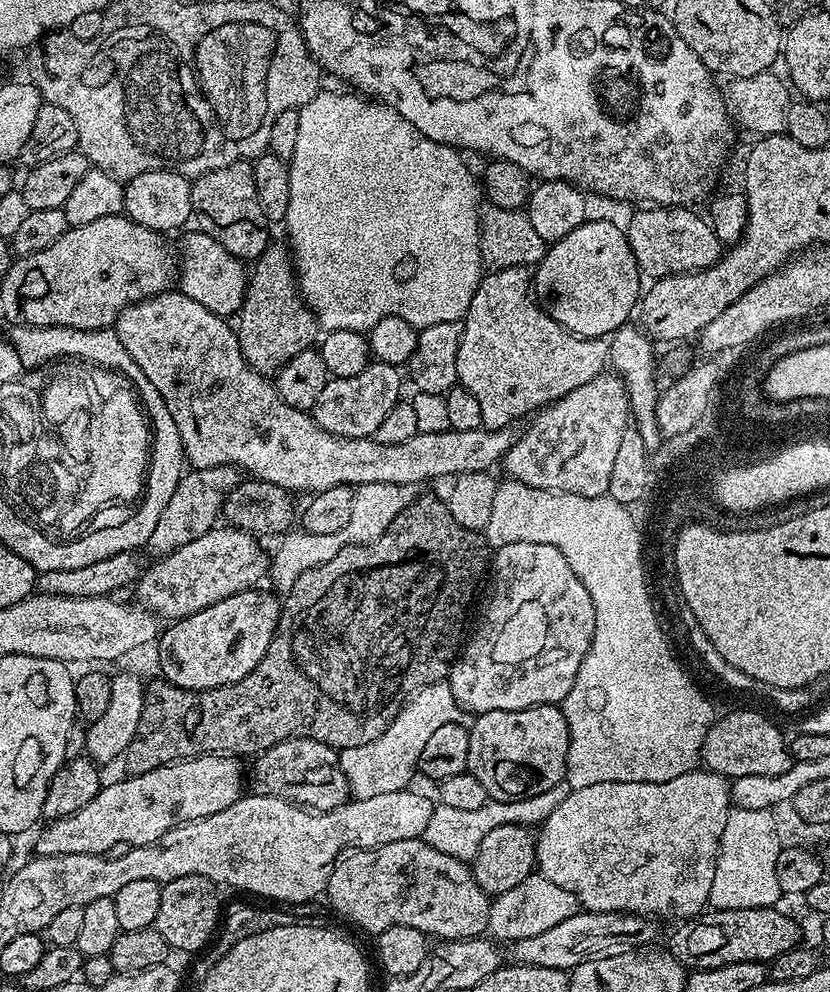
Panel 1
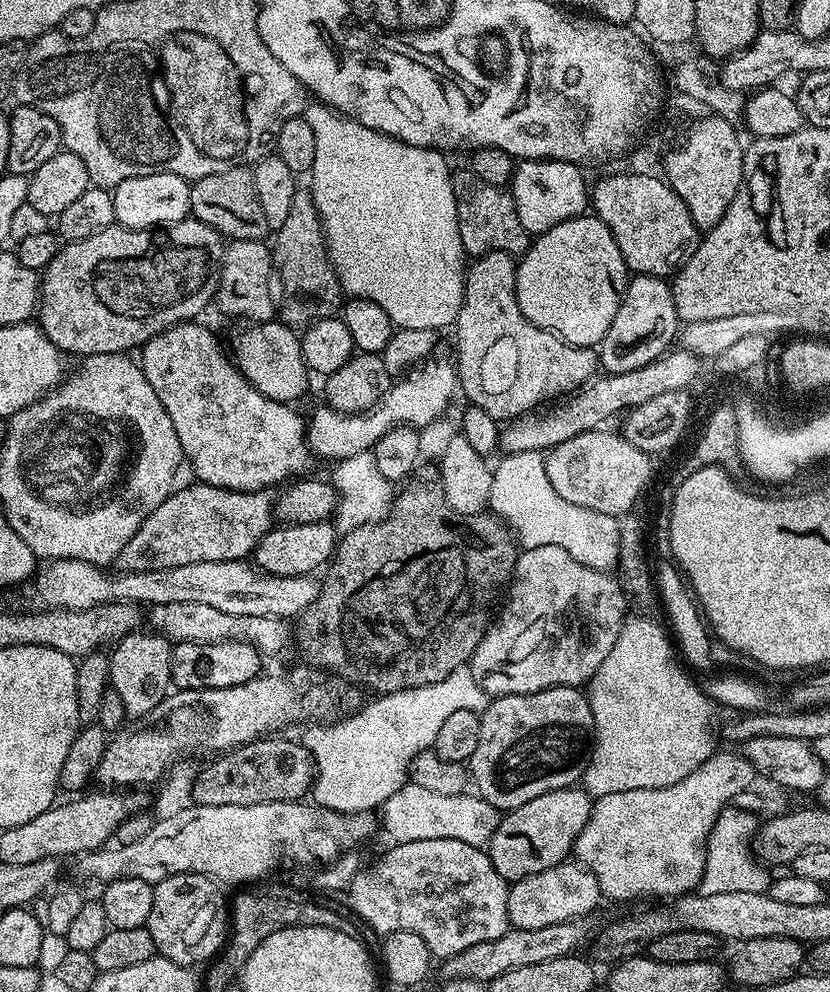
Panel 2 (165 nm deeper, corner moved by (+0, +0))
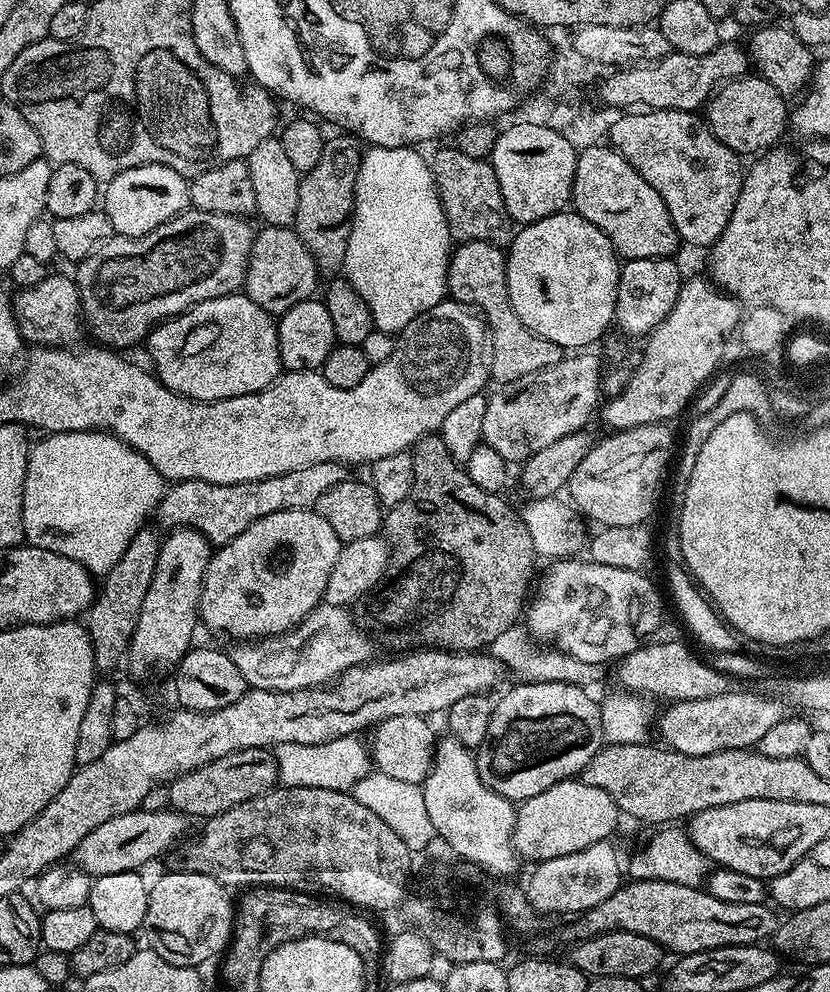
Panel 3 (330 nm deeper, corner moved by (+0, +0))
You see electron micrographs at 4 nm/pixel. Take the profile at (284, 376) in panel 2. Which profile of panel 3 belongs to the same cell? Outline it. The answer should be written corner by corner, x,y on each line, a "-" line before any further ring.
233,294
207,300
148,333
151,367
157,380
188,400
211,402
261,392
282,374
276,325
273,313
262,310
249,296

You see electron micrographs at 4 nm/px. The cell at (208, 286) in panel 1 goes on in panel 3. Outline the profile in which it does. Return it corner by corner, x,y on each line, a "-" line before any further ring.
264,226
252,237
252,250
248,259
248,269
244,275
243,295
249,296
262,310
279,314
290,310
303,300
313,299
316,292
318,269
310,250
298,238
295,227
273,228

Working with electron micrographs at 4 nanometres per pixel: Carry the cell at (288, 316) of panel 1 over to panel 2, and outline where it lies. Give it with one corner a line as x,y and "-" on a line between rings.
298,190
286,222
275,229
276,241
271,241
272,263
278,277
278,288
284,291
279,301
278,316
289,328
303,330
309,324
336,316
346,299
344,287
338,282
338,274
328,257
324,237
324,224
314,206
311,191

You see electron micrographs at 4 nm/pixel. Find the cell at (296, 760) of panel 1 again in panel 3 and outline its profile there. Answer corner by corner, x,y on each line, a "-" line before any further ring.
269,749
238,750
171,781
167,787
168,803
173,811
183,813
185,817
198,816
201,820
207,820
247,799
266,794
277,787
279,778
276,757

